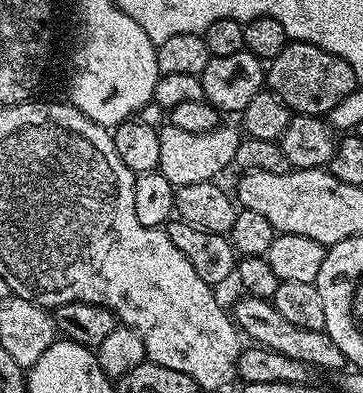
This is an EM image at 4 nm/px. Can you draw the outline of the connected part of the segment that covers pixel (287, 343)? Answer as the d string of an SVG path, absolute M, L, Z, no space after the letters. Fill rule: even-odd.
M247 295L241 296L241 298L241 301L236 305L236 313L234 309L234 320L237 330L247 340L249 337L249 342L260 345L263 349L278 351L290 359L298 359L313 370L340 371L345 368L346 362L342 351L338 351L334 339L330 339L330 335L325 333L323 329L306 331L306 327L294 327L294 323L286 323L286 319L282 319L282 315L278 315L278 311L272 306L271 300Z

